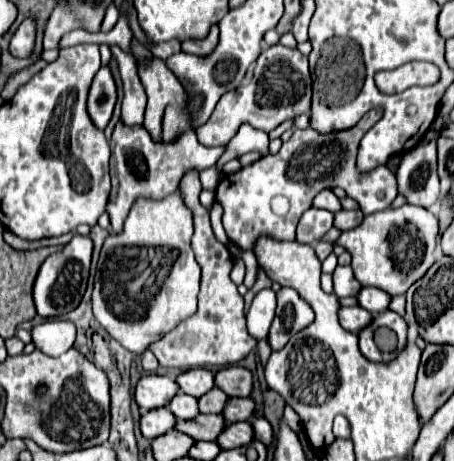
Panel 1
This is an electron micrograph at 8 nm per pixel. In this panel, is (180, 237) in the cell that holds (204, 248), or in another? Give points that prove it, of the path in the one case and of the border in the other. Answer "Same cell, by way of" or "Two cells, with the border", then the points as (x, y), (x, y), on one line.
Two cells, with the border (198, 303), (201, 267), (195, 258), (195, 253), (191, 246), (192, 237), (195, 233), (194, 220), (192, 210), (185, 204), (183, 193), (179, 187)

